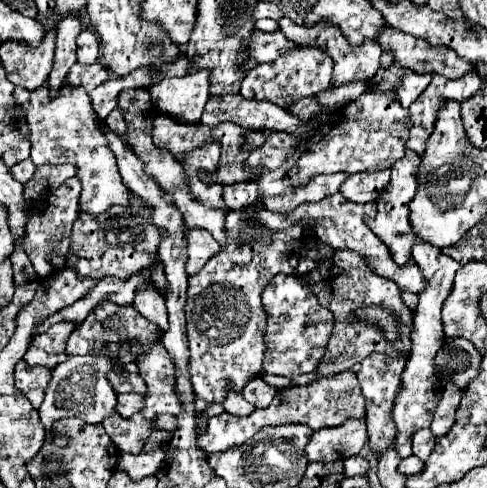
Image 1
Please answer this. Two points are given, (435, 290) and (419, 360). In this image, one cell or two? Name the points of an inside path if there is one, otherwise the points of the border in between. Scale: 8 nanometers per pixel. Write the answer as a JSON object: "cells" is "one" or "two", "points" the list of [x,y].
{"cells":"one","points":[[427,325]]}

